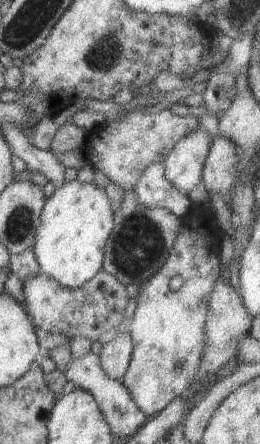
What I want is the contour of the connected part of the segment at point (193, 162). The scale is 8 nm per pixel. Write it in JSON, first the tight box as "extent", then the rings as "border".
{"extent":[165,129,211,195],"border":[[[203,129],[181,137],[165,157],[165,176],[184,195],[203,179],[203,167],[211,146],[211,137]]]}

